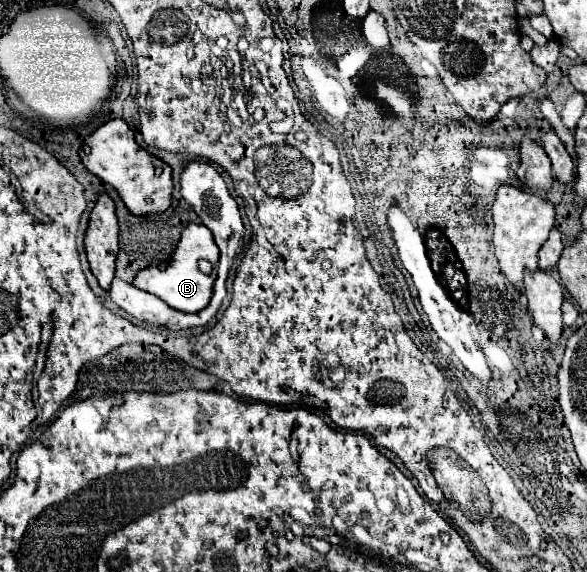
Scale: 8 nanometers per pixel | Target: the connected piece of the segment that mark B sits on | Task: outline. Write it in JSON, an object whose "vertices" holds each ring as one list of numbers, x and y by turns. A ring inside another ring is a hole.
{"vertices":[[191,222,179,240,179,246,175,248,175,254,171,256,169,262,165,264,157,264,157,266,149,266,147,270,139,270,139,274,133,278,133,286,159,296,165,304,169,304,175,310,181,312,199,312,203,310,213,294,213,282,217,278,217,262,219,262,219,250,215,240,211,238,211,232,207,230,207,226,199,224,199,222],[205,258,213,264,213,272,211,274,203,274,199,270,199,260]]}

